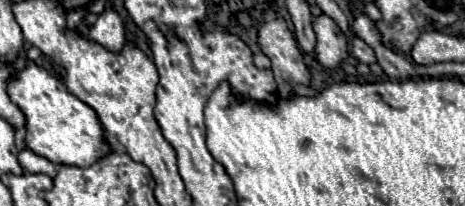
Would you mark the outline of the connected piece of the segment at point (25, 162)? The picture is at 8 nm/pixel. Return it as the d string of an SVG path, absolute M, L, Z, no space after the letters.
M22 150L22 152L18 154L18 160L20 160L20 166L22 166L26 172L30 172L30 174L46 174L46 176L54 178L56 172L58 172L58 168L56 168L52 162L48 162L48 160L42 158L42 156L36 156L32 150Z

